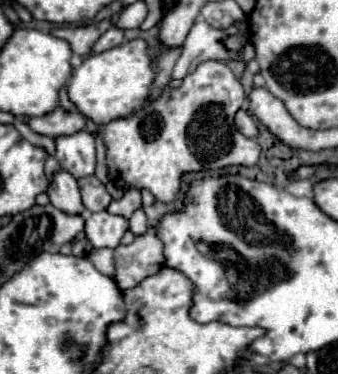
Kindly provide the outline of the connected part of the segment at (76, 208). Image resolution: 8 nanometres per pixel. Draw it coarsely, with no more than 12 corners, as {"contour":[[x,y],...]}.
{"contour":[[69,172],[49,180],[47,196],[65,214],[83,214],[77,180]]}

